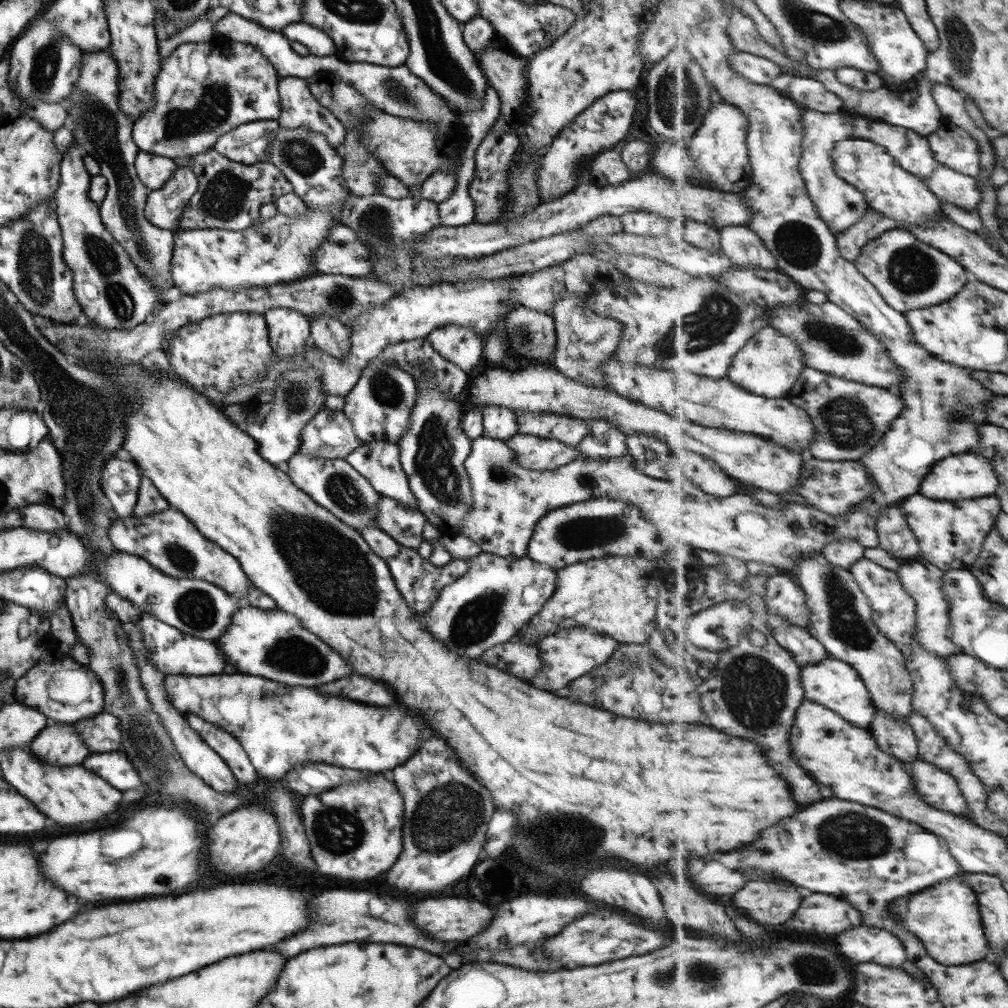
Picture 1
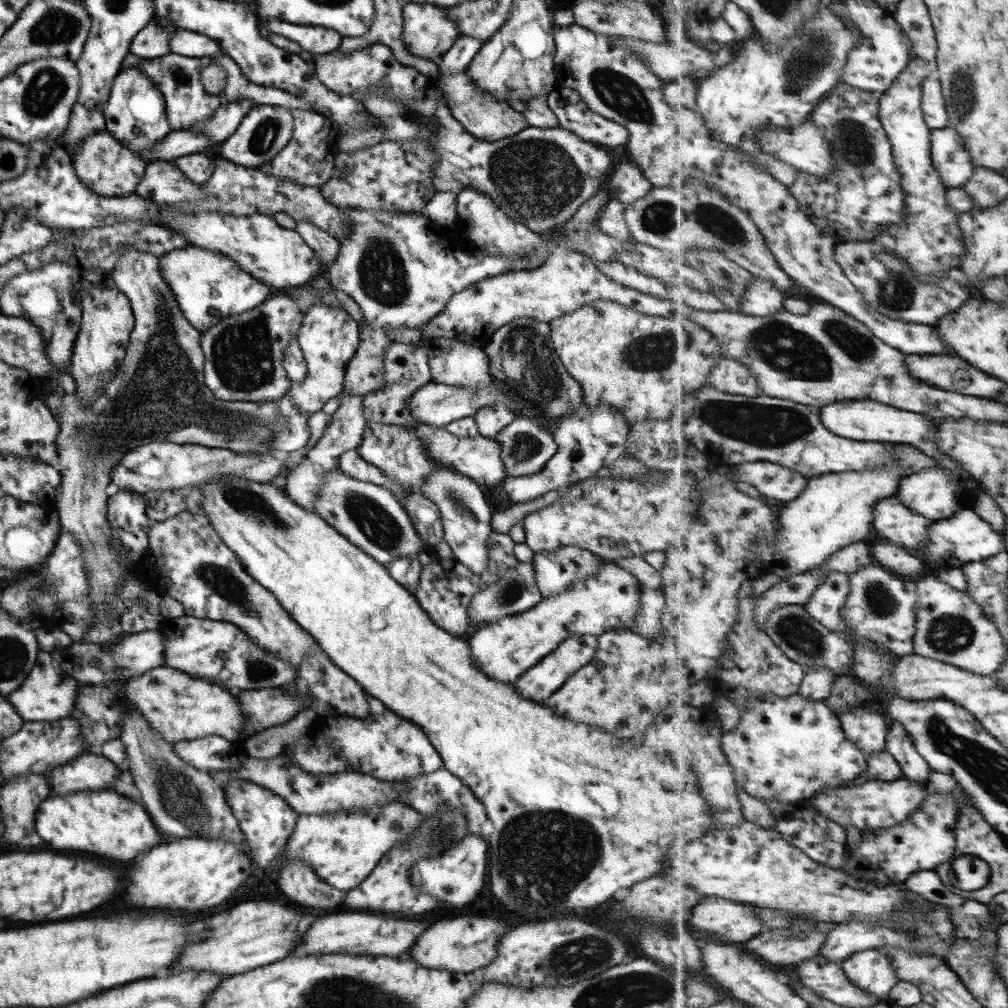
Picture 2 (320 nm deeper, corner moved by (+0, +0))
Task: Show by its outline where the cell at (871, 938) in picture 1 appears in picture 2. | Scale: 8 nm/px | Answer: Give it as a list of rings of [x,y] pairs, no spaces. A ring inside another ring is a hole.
[[[880,949],[856,952],[846,961],[842,961],[841,965],[851,983],[866,990],[871,996],[883,998],[885,1001],[900,982],[892,958],[885,956]]]

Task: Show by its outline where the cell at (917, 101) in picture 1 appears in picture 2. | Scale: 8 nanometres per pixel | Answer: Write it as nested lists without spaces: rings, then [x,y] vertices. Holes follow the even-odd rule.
[[[936,75],[927,78],[923,83],[922,107],[929,127],[942,129],[950,126],[942,82]]]

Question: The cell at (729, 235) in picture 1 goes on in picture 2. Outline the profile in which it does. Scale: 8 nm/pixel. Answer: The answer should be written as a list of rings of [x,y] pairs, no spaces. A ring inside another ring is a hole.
[[[756,276],[743,296],[739,311],[753,316],[771,316],[784,308],[783,293],[772,282]]]

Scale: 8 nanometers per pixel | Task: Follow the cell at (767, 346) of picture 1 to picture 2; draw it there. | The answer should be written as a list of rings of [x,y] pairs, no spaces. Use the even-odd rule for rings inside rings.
[[[721,359],[711,374],[706,386],[714,387],[727,394],[745,397],[759,397],[763,395],[757,377],[749,370],[747,364],[735,359]]]

